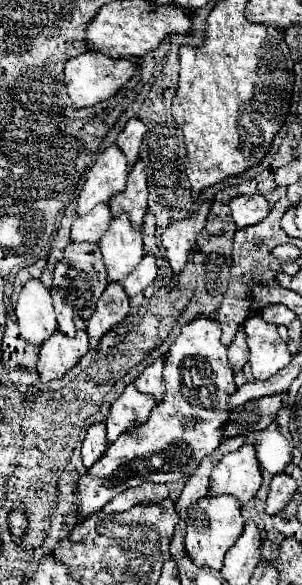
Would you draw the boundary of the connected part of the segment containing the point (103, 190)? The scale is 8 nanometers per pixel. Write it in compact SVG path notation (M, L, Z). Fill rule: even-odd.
M111 144L103 154L97 156L93 168L87 174L83 190L79 194L77 212L87 214L95 204L109 202L113 194L123 190L129 174L127 158L117 144Z

